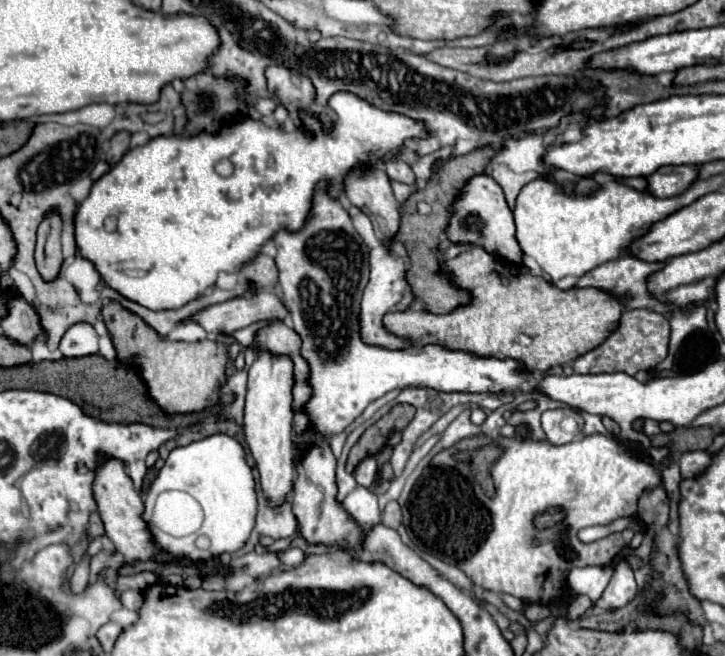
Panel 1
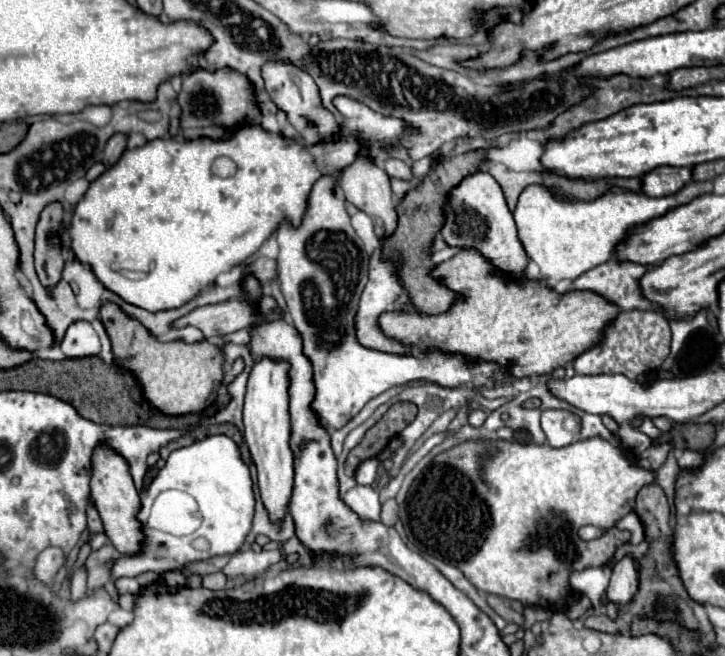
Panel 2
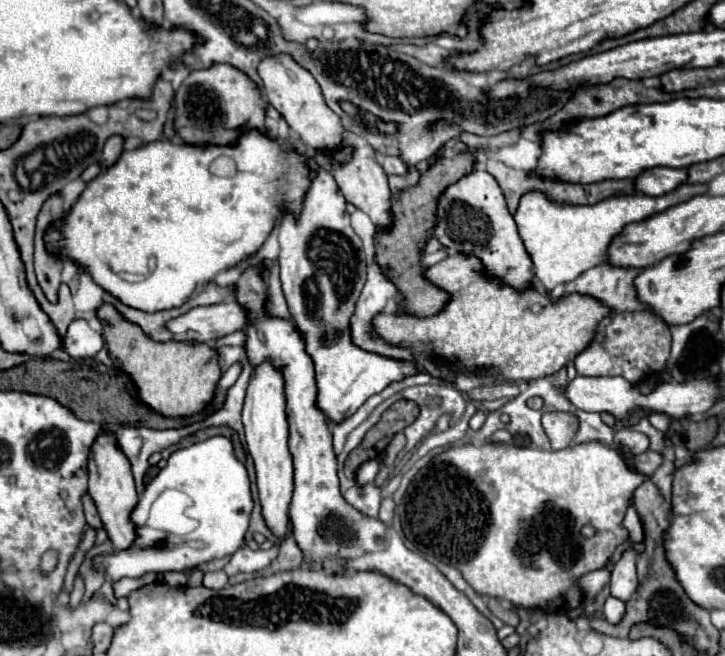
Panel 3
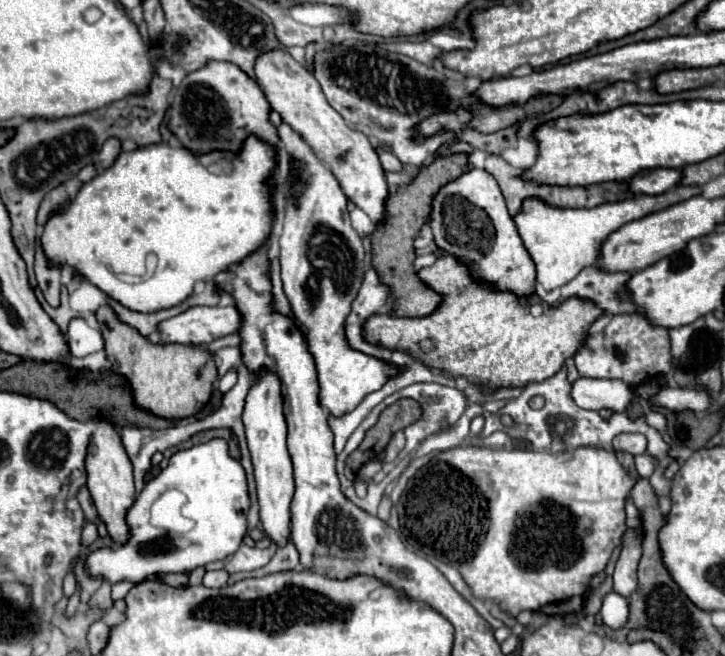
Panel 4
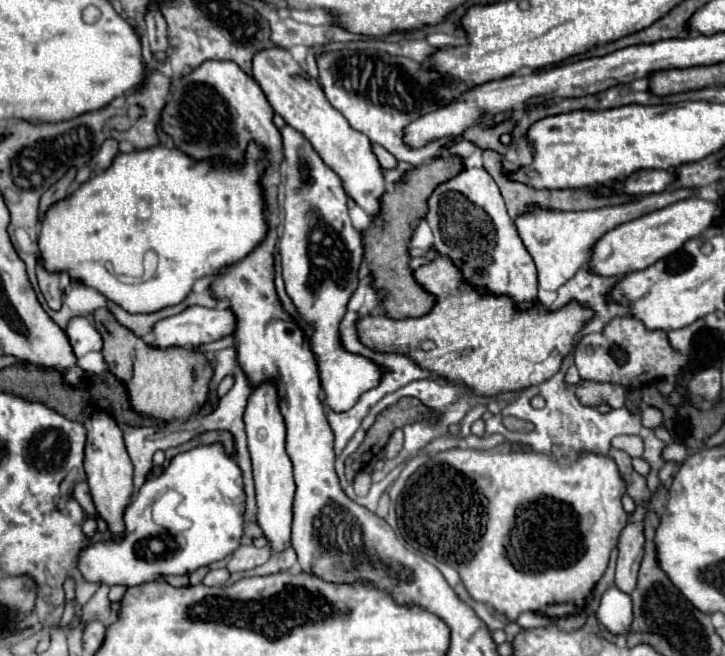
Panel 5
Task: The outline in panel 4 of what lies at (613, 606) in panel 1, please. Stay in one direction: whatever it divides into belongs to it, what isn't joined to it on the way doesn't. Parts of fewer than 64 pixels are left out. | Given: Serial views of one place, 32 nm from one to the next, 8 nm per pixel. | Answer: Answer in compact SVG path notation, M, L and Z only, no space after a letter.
M626 530L622 544L624 548L620 552L620 560L616 562L616 570L612 576L612 590L628 598L636 590L636 568L642 556L642 538L636 538L634 530Z

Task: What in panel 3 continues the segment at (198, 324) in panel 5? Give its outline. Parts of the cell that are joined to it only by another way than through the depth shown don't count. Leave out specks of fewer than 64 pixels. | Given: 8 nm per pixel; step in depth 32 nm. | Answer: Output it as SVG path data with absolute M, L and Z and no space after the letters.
M230 300L214 306L192 308L190 312L170 320L166 326L174 332L174 340L186 342L186 330L196 330L198 342L210 342L236 330L244 330L248 326L248 312L240 302Z

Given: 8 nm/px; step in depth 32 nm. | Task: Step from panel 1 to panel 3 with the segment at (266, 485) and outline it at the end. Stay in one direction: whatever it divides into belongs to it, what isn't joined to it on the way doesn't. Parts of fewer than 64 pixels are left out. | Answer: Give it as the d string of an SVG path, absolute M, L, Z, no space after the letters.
M270 362L254 366L244 400L242 420L246 430L248 452L256 466L256 484L264 520L276 536L282 536L286 532L288 506L292 500L292 486L294 486L292 454L288 450L288 416L286 416L286 392L284 392L282 368L276 368Z

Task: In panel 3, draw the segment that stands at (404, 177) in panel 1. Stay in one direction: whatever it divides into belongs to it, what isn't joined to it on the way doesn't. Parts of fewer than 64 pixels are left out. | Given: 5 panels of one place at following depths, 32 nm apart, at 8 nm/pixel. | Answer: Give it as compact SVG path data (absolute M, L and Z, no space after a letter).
M394 156L384 158L384 170L386 170L386 174L396 174L396 176L408 174L408 166L400 158L394 158Z

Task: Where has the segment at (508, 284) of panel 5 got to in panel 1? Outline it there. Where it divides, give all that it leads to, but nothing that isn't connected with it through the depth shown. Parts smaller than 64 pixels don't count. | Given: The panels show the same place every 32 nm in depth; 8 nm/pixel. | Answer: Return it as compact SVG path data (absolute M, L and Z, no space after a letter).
M488 174L474 176L462 188L462 194L458 196L458 200L454 204L454 214L446 228L446 234L452 242L470 242L474 246L482 246L490 254L496 254L496 256L512 262L514 266L522 264L522 252L520 252L520 246L516 240L512 210L508 208L506 200L504 200L502 188Z

